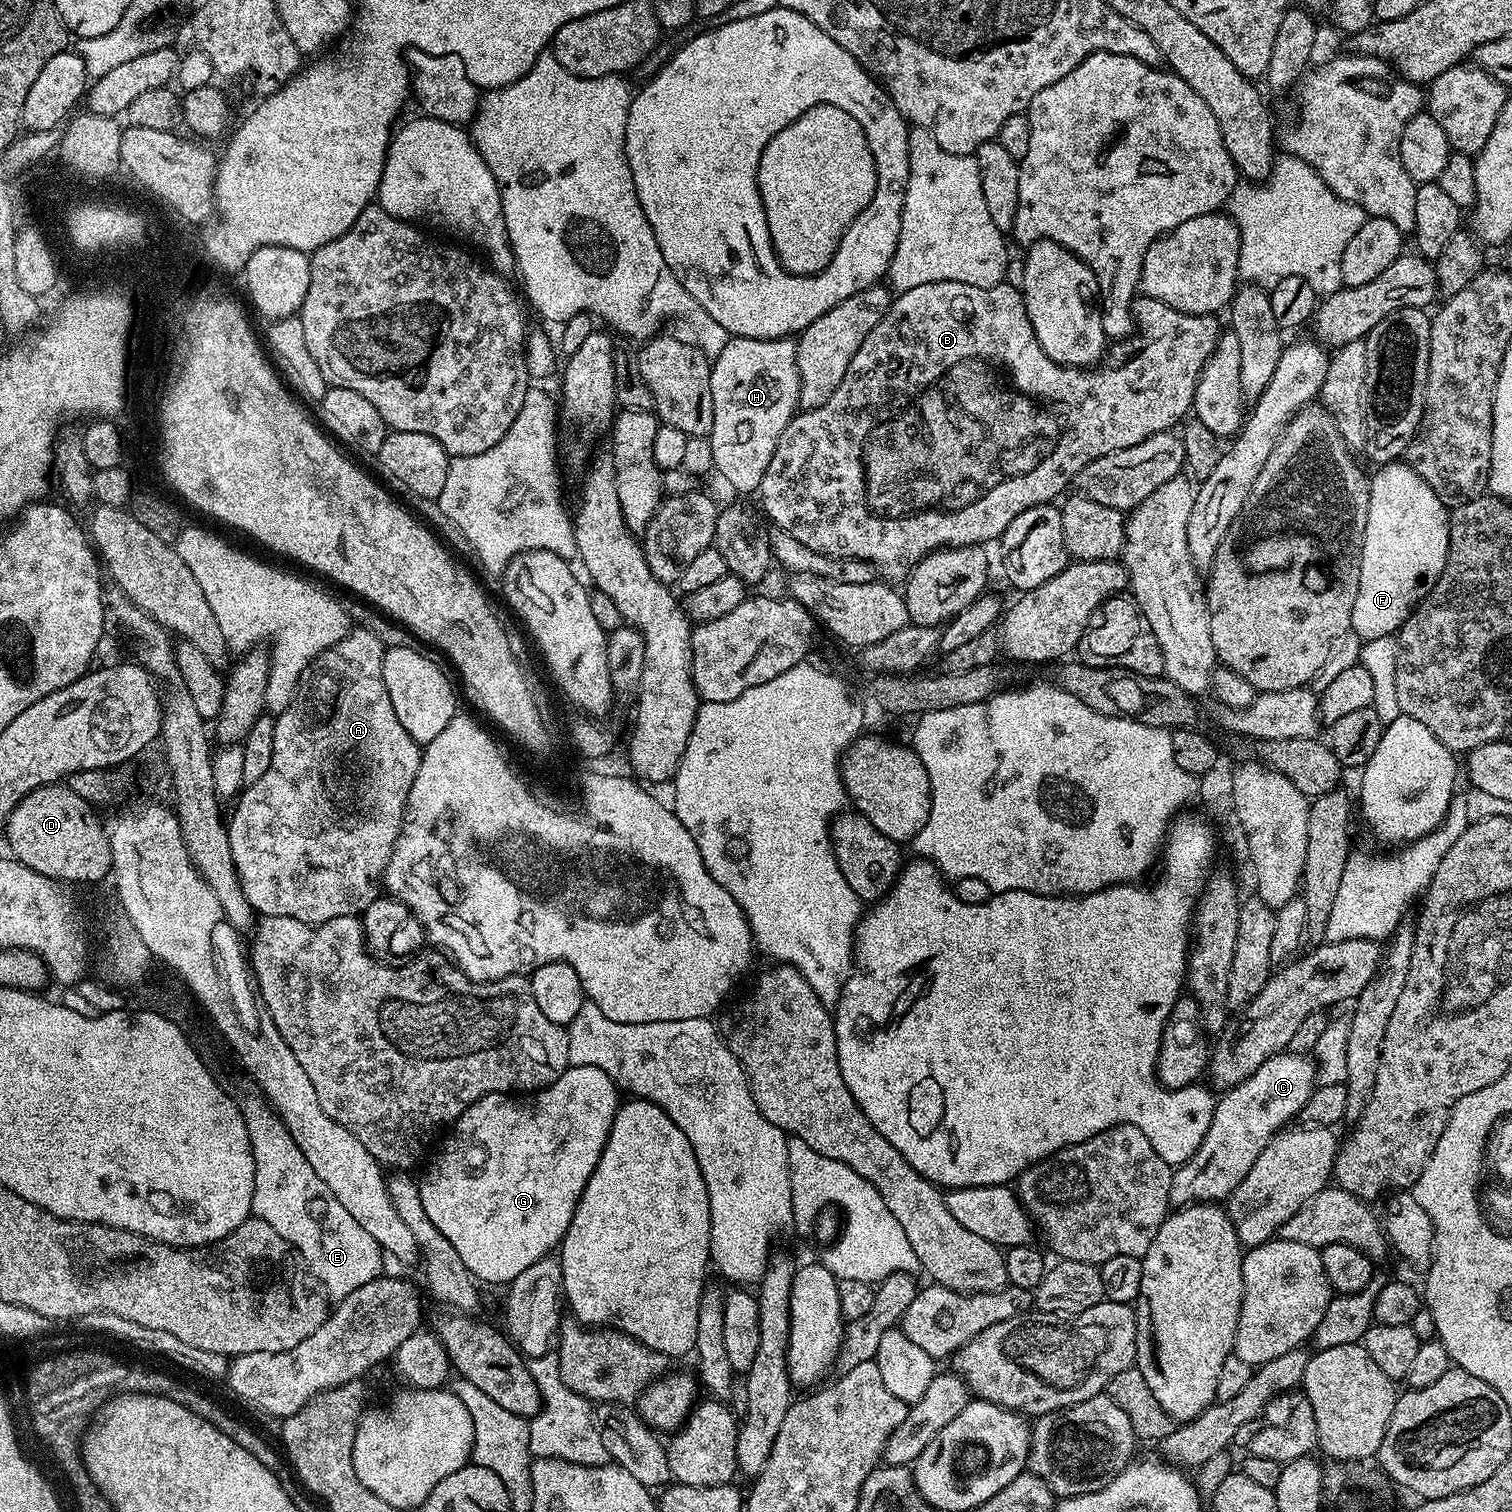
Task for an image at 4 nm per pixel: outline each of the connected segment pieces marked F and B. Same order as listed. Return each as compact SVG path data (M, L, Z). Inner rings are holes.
M1393 462L1377 467L1375 471L1376 477L1374 475L1371 477L1368 489L1368 513L1366 514L1366 534L1362 542L1358 598L1354 598L1354 610L1352 611L1352 632L1355 635L1360 635L1360 640L1364 642L1372 639L1381 639L1384 636L1391 637L1393 634L1399 633L1400 628L1406 622L1408 615L1412 613L1413 608L1426 598L1426 594L1438 582L1438 578L1446 566L1448 547L1450 546L1450 530L1448 529L1450 519L1449 509L1446 507L1444 501L1438 498L1438 494L1434 494L1434 490L1430 490L1430 486L1426 486L1426 482L1422 477L1407 462Z
M930 282L926 286L914 286L910 290L899 293L899 295L893 299L891 306L888 307L888 313L880 319L878 326L874 326L874 330L870 330L870 334L866 334L862 346L858 346L858 354L854 354L854 358L850 358L850 366L846 370L846 378L842 378L842 382L838 382L838 390L834 390L834 394L830 394L830 398L826 398L826 402L822 402L822 406L797 411L796 415L792 417L792 421L786 426L786 430L782 430L782 438L778 438L778 446L774 450L774 458L770 458L770 466L766 466L766 474L762 474L762 482L758 489L760 504L764 507L765 514L773 520L771 523L775 525L775 527L781 528L786 534L790 534L790 538L798 538L798 542L802 542L802 546L810 546L810 550L814 550L818 554L822 554L823 556L835 556L838 560L865 560L868 564L872 564L876 567L877 577L883 578L888 582L903 582L907 580L908 575L912 573L912 567L914 567L921 558L936 551L937 548L961 548L967 544L984 546L987 545L987 540L992 540L992 542L999 541L1000 535L1006 530L1006 526L1010 526L1010 522L1014 522L1014 518L1016 518L1018 514L1022 514L1022 510L1028 510L1030 506L1053 503L1053 501L1057 499L1055 496L1058 495L1067 484L1075 481L1078 473L1080 473L1091 460L1097 460L1106 454L1110 454L1114 450L1122 450L1126 446L1134 446L1138 442L1142 442L1146 438L1150 438L1159 432L1175 429L1177 427L1175 424L1178 423L1177 425L1179 425L1181 421L1192 412L1192 399L1194 398L1196 383L1202 374L1202 370L1206 366L1206 362L1212 357L1212 352L1216 349L1216 344L1220 341L1222 325L1216 321L1217 317L1215 315L1195 316L1194 314L1186 314L1185 312L1179 312L1170 306L1166 306L1164 300L1155 300L1143 294L1137 295L1136 299L1132 301L1132 318L1136 333L1119 342L1113 343L1111 347L1105 351L1099 363L1095 365L1094 370L1081 370L1063 364L1055 364L1042 350L1042 346L1038 346L1038 338L1034 334L1034 330L1028 321L1021 289L1016 286L1011 288L1010 284L1011 283L1005 282L1003 284L995 284L989 288L979 288L978 286L966 286L962 282Z

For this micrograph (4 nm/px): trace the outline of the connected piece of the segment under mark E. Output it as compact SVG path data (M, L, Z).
M244 1096L239 1097L238 1103L254 1154L252 1216L270 1222L270 1226L296 1249L303 1263L312 1267L312 1276L325 1288L323 1291L329 1301L344 1300L346 1294L354 1294L358 1286L366 1286L366 1282L381 1275L385 1253L381 1252L378 1242L354 1222L342 1202L330 1194L330 1186L314 1174L310 1162L306 1162L306 1154L298 1150L294 1138L290 1138L286 1126L268 1101Z

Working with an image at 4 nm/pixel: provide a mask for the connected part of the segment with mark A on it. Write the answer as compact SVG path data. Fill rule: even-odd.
M353 627L334 646L307 661L305 668L308 669L301 674L300 680L298 676L294 695L279 709L280 716L275 717L274 752L270 754L270 766L266 769L266 774L258 778L258 782L247 785L239 793L235 801L236 809L233 810L232 816L230 812L226 820L230 854L234 858L242 894L246 894L246 902L250 902L253 913L260 916L298 918L298 922L315 926L330 922L339 916L359 917L366 910L366 906L370 906L370 902L376 900L376 884L378 888L378 881L383 877L392 847L400 833L400 824L404 820L404 804L408 801L410 786L418 774L422 755L421 745L417 744L414 738L410 738L410 734L406 734L402 722L398 722L394 714L394 706L390 706L390 694L386 694L386 682L382 674L385 651L386 644L383 644L370 629Z

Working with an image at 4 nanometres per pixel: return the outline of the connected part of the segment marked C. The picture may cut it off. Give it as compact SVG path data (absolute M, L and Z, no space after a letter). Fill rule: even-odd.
M1285 1050L1277 1056L1272 1056L1266 1062L1262 1062L1262 1066L1258 1066L1258 1070L1254 1070L1254 1074L1250 1074L1250 1078L1227 1089L1217 1099L1212 1125L1210 1130L1206 1130L1206 1138L1202 1138L1202 1146L1185 1164L1179 1165L1173 1171L1169 1205L1187 1206L1197 1202L1227 1201L1228 1197L1232 1195L1232 1191L1242 1182L1242 1178L1246 1178L1246 1174L1250 1174L1250 1166L1254 1166L1254 1162L1258 1162L1258 1154L1262 1154L1262 1150L1266 1150L1272 1137L1285 1125L1292 1122L1287 1122L1287 1120L1292 1120L1295 1116L1297 1119L1303 1113L1306 1102L1318 1084L1316 1070L1317 1065L1308 1056L1296 1056Z

